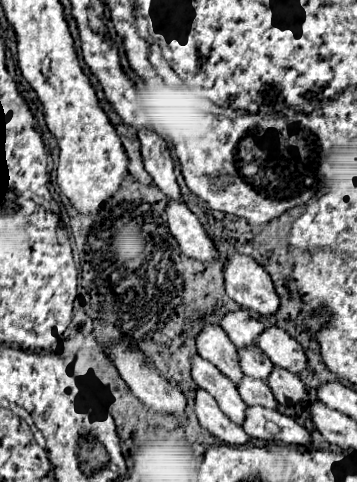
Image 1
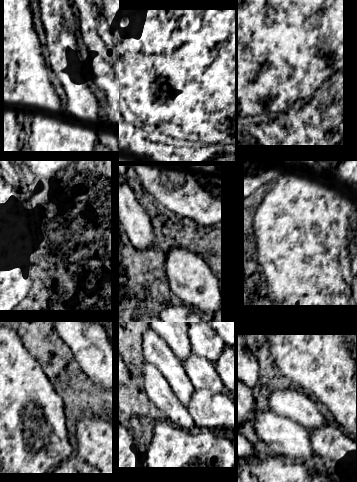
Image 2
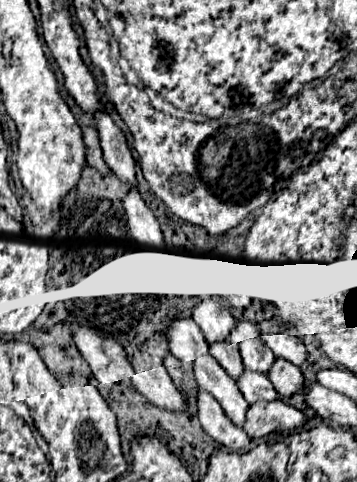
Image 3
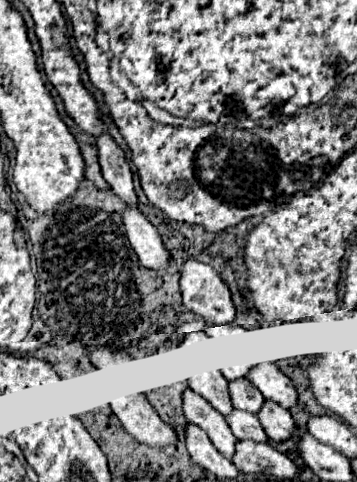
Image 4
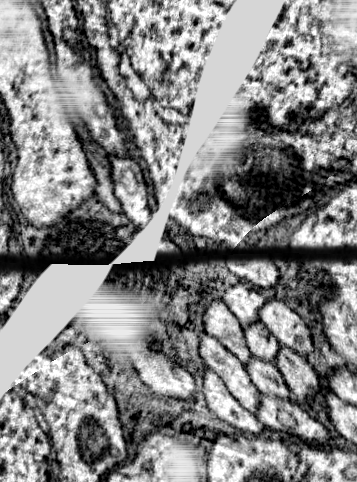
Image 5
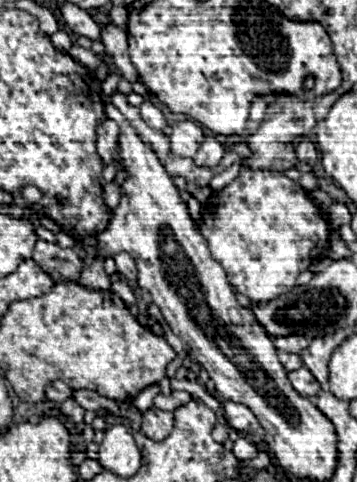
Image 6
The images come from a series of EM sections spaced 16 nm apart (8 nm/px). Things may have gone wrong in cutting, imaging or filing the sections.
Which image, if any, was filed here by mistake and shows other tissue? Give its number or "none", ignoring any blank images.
6

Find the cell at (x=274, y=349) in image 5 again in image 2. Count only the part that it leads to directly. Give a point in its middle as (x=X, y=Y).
(x=205, y=341)

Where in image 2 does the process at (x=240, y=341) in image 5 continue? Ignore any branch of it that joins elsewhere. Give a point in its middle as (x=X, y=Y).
(x=167, y=322)

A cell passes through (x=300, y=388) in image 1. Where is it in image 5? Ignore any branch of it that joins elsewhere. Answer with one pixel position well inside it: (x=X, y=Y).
(x=303, y=380)

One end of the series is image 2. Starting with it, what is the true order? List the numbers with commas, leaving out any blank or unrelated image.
2, 3, 4, 1, 5

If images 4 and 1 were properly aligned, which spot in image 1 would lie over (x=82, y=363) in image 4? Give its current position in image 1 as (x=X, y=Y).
(x=98, y=358)

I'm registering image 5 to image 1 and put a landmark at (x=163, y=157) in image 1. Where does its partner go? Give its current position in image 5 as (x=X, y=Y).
(x=135, y=182)

